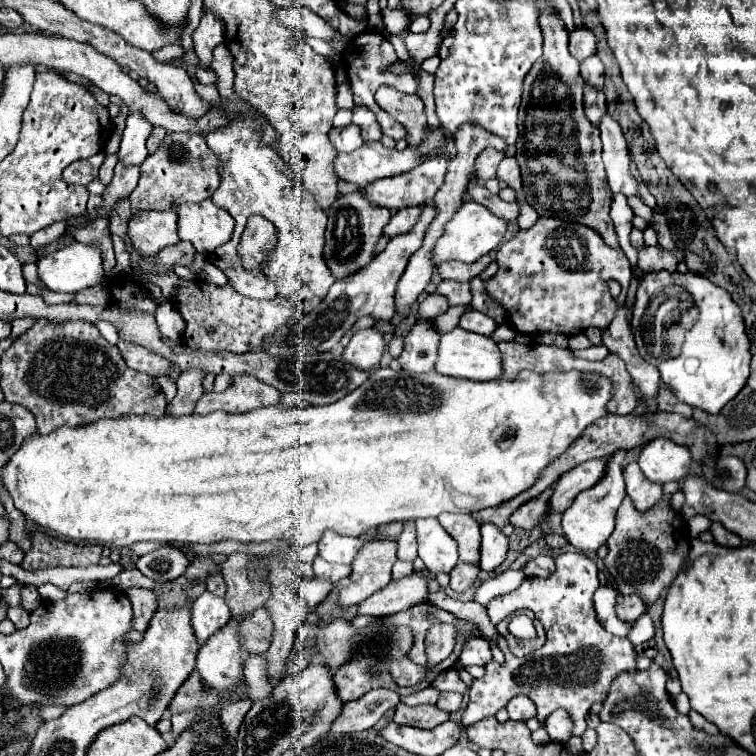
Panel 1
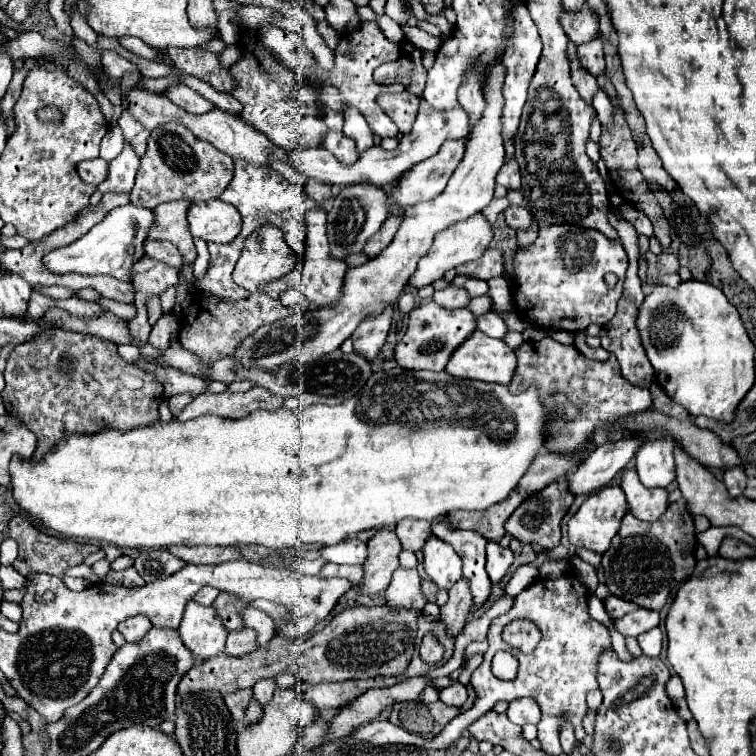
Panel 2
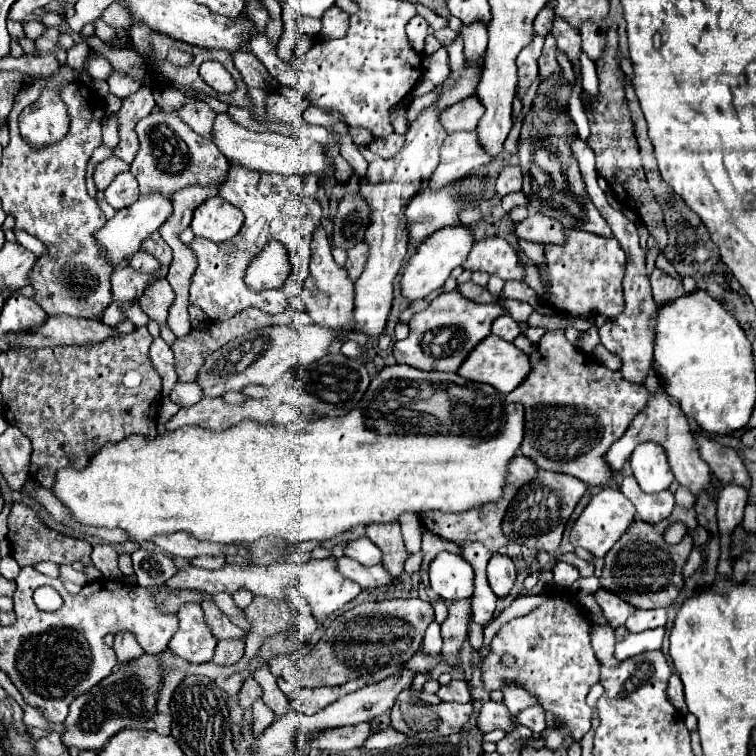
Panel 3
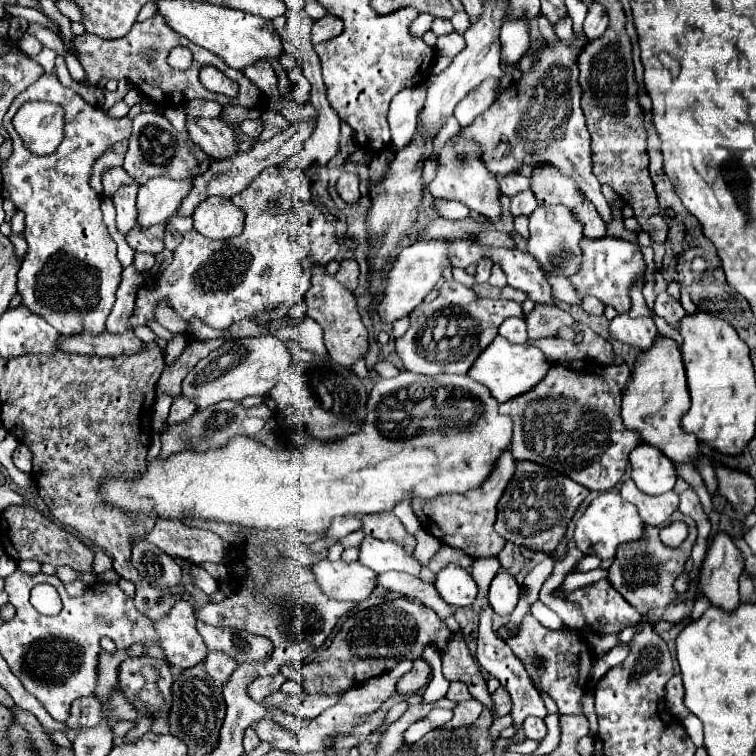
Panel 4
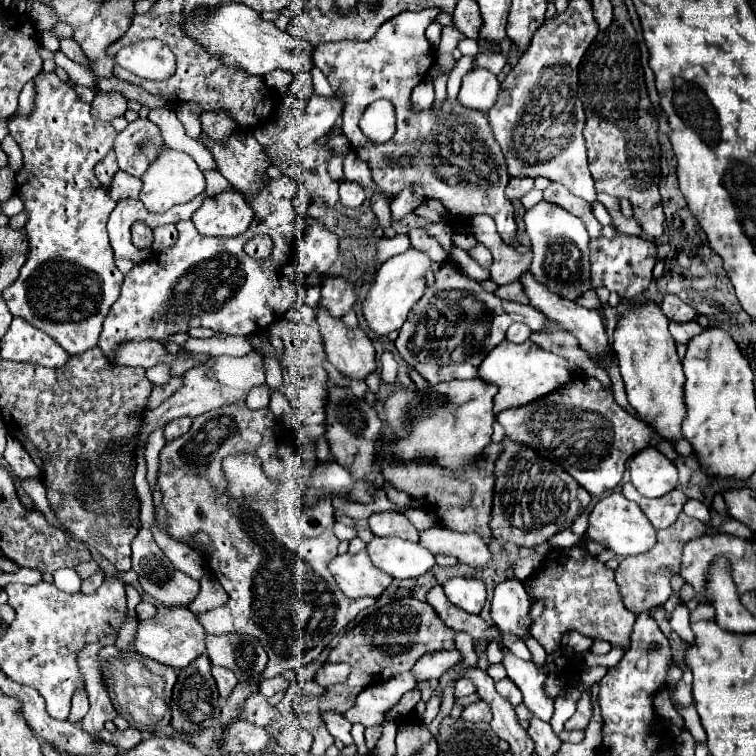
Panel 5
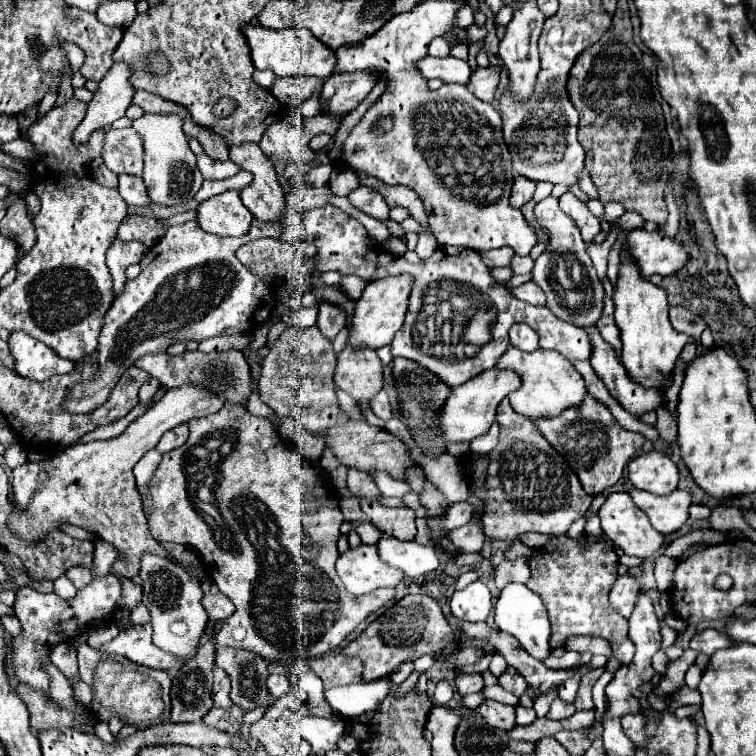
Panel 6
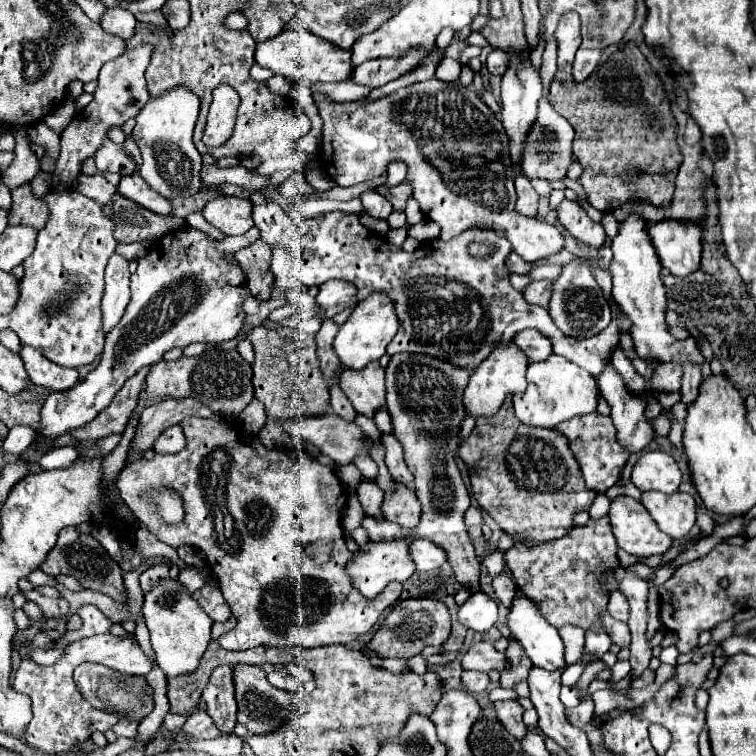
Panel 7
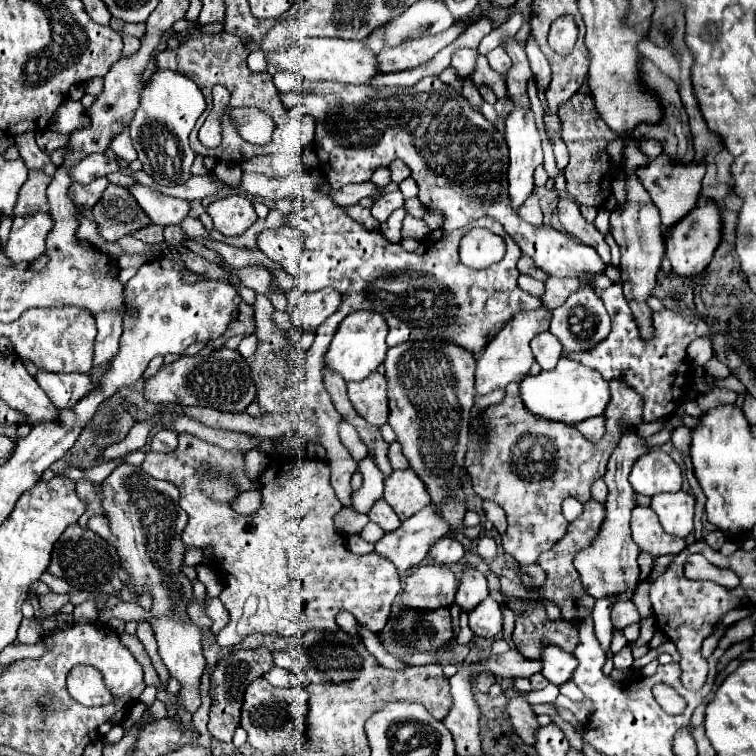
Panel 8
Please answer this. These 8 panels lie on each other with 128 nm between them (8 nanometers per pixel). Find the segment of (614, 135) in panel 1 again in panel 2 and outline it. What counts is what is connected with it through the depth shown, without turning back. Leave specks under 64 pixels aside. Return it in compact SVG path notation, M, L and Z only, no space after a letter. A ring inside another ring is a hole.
M596 92L596 96L592 98L592 106L594 106L602 126L610 128L612 126L612 104L610 104L608 96L604 92Z

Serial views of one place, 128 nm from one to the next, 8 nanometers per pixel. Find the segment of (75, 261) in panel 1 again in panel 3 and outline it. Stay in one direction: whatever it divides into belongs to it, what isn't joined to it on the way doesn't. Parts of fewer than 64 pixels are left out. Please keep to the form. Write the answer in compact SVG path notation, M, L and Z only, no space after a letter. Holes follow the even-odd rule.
M152 192L148 196L140 196L132 206L128 206L124 210L118 210L116 216L106 222L106 226L96 232L96 240L106 248L106 258L108 258L108 262L114 268L124 266L124 258L134 256L140 250L140 244L152 232L156 232L170 218L170 214L172 214L172 200L170 200L170 196L164 196L160 192ZM14 230L14 234L16 234L16 240L20 240L20 244L22 244L26 250L34 252L38 258L46 254L46 252L44 252L44 250L46 250L46 246L44 246L40 240L32 238L28 232L24 232L24 230Z

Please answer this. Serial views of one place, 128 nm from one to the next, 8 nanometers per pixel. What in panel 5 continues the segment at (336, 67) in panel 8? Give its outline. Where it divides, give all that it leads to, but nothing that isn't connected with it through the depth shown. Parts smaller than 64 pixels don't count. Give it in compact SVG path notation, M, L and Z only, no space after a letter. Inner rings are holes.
M224 4L214 10L198 10L184 24L184 30L190 38L200 42L208 52L222 58L222 62L230 66L244 68L248 74L264 76L276 68L288 70L294 76L300 72L308 72L314 66L312 54L314 44L302 38L294 38L288 32L274 26L274 22L266 22L258 12L244 4Z

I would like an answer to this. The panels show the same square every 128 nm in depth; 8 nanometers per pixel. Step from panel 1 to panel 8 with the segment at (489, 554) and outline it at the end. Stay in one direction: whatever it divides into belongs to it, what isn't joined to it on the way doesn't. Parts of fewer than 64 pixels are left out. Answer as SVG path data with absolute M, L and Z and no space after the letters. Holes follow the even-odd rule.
M544 646L542 664L544 664L542 674L554 686L566 684L572 678L572 672L576 670L574 654L568 654L562 648L558 648L558 646Z

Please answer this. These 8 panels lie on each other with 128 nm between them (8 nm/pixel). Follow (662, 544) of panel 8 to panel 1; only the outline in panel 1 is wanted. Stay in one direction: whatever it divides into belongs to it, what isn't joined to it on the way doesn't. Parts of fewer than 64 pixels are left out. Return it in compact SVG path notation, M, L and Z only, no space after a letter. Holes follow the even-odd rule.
M626 450L614 452L608 458L608 468L606 468L604 478L594 488L586 490L586 492L580 492L580 496L576 496L576 500L572 502L572 506L564 512L564 518L562 518L564 534L566 534L568 542L572 546L576 546L578 550L598 550L602 544L606 544L608 536L614 530L616 510L618 510L620 502L626 496L624 478L622 478L622 466L620 466L622 460L624 460L624 456L626 456Z

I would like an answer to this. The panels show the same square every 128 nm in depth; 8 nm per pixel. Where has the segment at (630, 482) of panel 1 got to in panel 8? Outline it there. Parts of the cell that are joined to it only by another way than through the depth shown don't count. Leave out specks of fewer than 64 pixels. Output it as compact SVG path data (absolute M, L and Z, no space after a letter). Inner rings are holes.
M688 492L656 494L652 510L658 514L662 528L672 536L686 538L694 530L694 496Z

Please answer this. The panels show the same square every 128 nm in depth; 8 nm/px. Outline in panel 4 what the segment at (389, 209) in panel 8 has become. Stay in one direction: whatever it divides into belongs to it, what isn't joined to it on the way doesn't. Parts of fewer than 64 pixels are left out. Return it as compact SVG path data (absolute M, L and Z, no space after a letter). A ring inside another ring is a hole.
M342 174L338 184L336 184L336 192L338 196L348 202L354 204L360 200L360 190L358 190L358 176L356 174Z

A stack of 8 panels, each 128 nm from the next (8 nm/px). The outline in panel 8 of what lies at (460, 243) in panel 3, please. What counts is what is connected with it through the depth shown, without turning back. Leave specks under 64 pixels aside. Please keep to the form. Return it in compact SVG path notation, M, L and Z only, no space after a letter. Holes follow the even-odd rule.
M358 310L352 312L340 326L338 332L334 334L334 340L330 344L330 350L326 352L326 366L332 372L338 372L346 382L360 382L384 362L386 358L386 336L388 336L388 326L384 318L378 312L370 310Z

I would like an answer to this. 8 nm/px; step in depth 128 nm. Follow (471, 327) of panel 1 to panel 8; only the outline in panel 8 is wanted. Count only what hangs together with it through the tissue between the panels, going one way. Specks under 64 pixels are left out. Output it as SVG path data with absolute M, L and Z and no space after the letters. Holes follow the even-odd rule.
M542 332L540 336L536 336L530 342L530 346L532 346L536 362L540 364L542 370L552 370L562 356L562 346L556 340L556 336L552 336L550 332Z

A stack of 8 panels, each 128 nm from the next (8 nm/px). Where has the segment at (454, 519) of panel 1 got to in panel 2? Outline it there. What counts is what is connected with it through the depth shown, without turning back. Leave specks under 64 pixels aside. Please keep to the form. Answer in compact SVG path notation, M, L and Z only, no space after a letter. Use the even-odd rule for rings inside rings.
M438 516L432 522L432 532L434 536L446 540L456 554L462 558L464 562L464 578L468 578L470 582L470 592L474 596L474 608L482 608L488 598L490 598L490 578L486 574L484 562L486 562L486 542L484 536L480 536L478 532L464 532L464 530L452 530L446 526L444 516Z

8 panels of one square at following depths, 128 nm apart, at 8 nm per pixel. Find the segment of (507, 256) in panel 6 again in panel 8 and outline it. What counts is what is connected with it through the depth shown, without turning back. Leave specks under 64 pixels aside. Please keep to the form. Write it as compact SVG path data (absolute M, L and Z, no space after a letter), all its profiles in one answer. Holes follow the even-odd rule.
M522 256L522 258L518 260L518 270L520 270L522 274L528 274L528 276L536 278L536 280L546 280L546 278L548 278L548 274L546 274L544 270L536 268L536 264L534 264L534 260L532 260L530 256Z

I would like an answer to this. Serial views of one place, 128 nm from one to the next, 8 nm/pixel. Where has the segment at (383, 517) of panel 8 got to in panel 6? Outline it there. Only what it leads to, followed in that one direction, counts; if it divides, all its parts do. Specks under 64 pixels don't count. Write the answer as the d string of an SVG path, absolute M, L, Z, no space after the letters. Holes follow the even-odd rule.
M348 468L348 488L360 500L378 500L382 494L368 472Z

